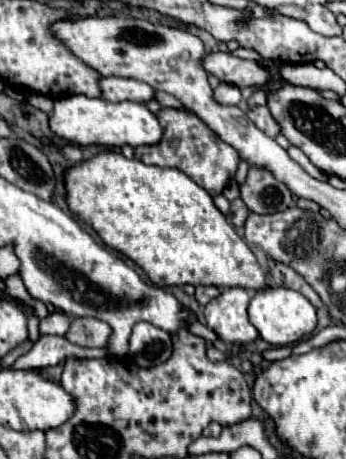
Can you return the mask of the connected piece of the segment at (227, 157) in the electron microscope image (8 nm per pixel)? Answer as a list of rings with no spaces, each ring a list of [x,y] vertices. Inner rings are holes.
[[[161,108],[157,114],[165,134],[163,140],[157,146],[137,146],[135,158],[143,164],[155,164],[155,166],[169,166],[185,172],[189,178],[193,178],[199,186],[203,186],[211,196],[217,196],[223,192],[223,188],[229,184],[229,180],[235,176],[239,156],[235,148],[229,148],[209,126],[199,120],[193,112],[187,110],[173,110],[173,108]]]

